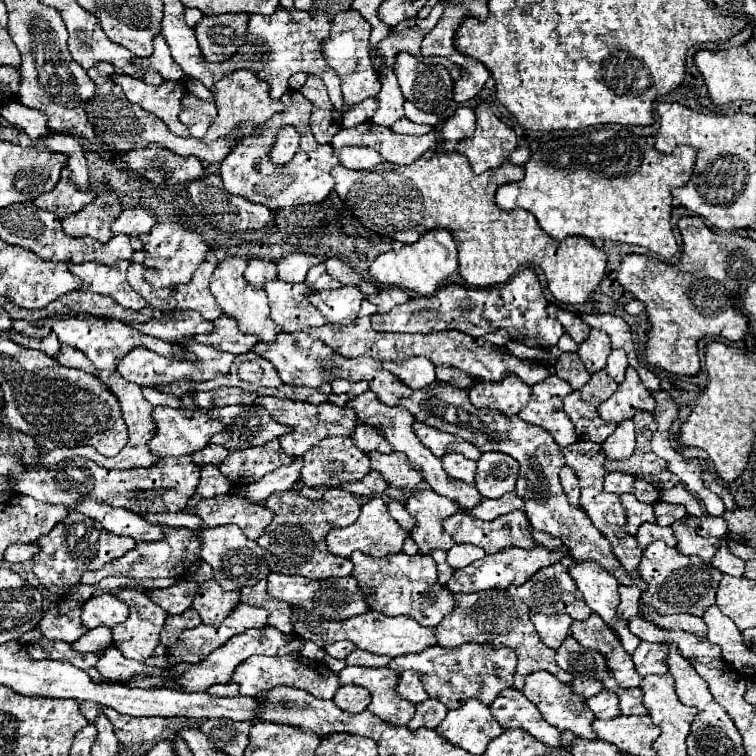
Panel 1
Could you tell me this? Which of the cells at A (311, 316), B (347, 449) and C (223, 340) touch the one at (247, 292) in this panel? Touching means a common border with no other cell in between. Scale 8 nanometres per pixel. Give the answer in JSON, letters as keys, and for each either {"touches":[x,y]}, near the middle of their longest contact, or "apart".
{"A":{"touches":[269,310]},"B":"apart","C":{"touches":[240,328]}}

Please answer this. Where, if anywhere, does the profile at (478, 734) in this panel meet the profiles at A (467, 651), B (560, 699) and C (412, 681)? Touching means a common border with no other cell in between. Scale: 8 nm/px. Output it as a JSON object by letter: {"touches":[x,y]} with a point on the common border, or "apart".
{"A":{"touches":[470,698]},"B":"apart","C":"apart"}

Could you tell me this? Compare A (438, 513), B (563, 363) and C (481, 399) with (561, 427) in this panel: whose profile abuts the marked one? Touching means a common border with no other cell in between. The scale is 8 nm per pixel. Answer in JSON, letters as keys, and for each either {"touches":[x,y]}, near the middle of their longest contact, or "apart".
{"A":"apart","B":{"touches":[562,379]},"C":{"touches":[527,401]}}

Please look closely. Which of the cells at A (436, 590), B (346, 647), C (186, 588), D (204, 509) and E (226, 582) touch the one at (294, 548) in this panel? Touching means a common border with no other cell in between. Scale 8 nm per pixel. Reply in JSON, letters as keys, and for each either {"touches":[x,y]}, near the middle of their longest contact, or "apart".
{"A":{"touches":[352,565]},"B":"apart","C":"apart","D":{"touches":[269,523]},"E":{"touches":[263,555]}}

